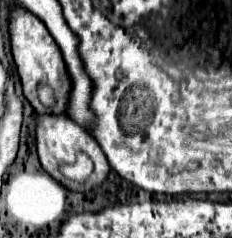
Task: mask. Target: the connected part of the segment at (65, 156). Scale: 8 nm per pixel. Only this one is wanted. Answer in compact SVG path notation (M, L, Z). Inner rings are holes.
M36 114L36 146L38 146L38 156L40 156L40 162L42 162L42 168L52 176L56 178L62 186L66 186L68 190L88 190L92 186L98 186L104 182L104 178L108 176L110 172L110 166L108 166L108 160L106 156L102 154L98 142L78 124L74 122L70 116L66 114ZM82 150L86 152L92 162L94 162L94 172L90 174L90 178L86 182L72 182L68 180L62 172L60 172L60 164L62 162L74 162L74 156L76 152Z

